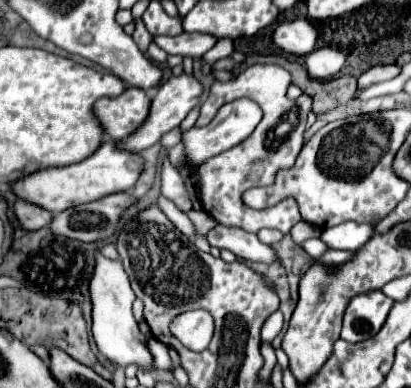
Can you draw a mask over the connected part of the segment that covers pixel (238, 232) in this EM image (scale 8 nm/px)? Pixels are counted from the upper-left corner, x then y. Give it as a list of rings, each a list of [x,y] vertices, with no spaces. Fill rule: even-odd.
[[[217,225],[207,233],[207,243],[217,249],[229,249],[239,259],[247,261],[261,261],[261,263],[273,263],[279,261],[273,247],[261,243],[257,235],[247,233],[243,229],[231,229],[225,225]]]

